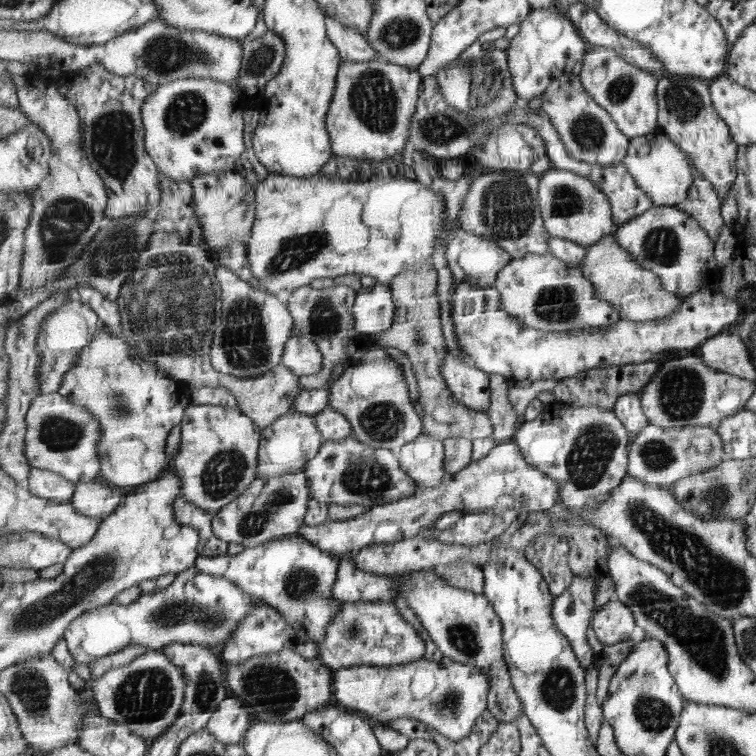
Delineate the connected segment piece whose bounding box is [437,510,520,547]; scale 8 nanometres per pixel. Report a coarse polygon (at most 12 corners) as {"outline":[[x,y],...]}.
{"outline":[[515,510],[463,514],[439,533],[447,544],[481,547],[503,534]]}

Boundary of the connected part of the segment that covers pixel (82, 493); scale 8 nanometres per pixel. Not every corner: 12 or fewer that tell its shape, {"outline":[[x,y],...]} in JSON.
{"outline":[[79,483],[71,504],[85,516],[116,511],[129,490]]}

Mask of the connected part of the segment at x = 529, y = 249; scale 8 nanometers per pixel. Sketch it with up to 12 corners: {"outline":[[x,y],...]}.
{"outline":[[539,174],[475,177],[462,227],[513,259],[549,253]]}

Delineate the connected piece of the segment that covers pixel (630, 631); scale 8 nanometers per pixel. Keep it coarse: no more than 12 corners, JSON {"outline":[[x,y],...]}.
{"outline":[[617,598],[592,625],[609,646],[640,633],[633,611]]}

